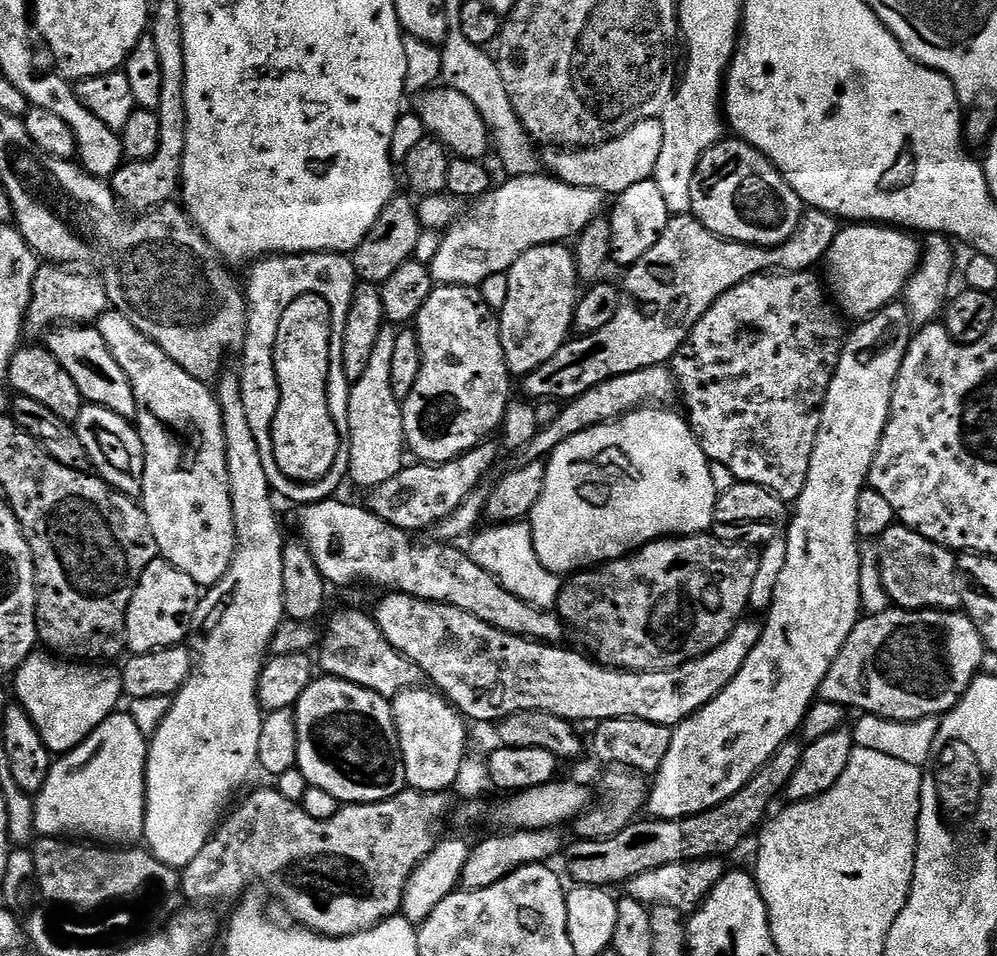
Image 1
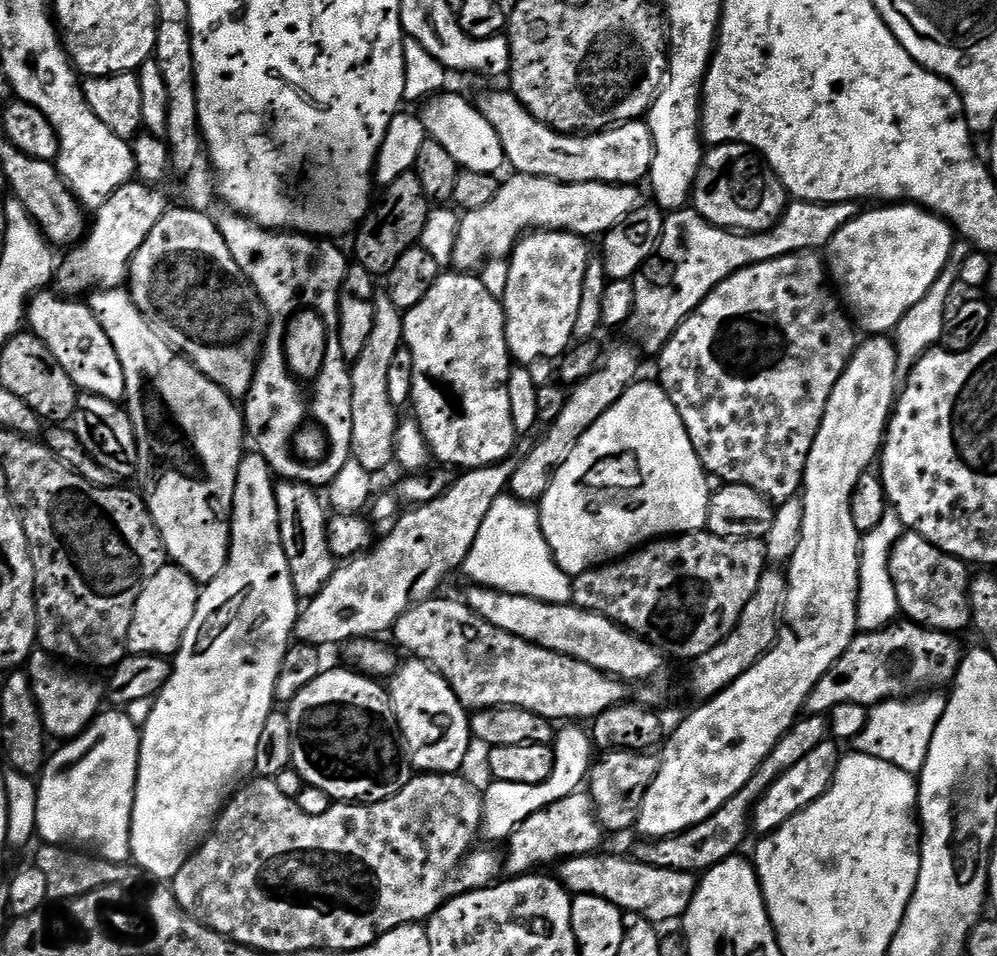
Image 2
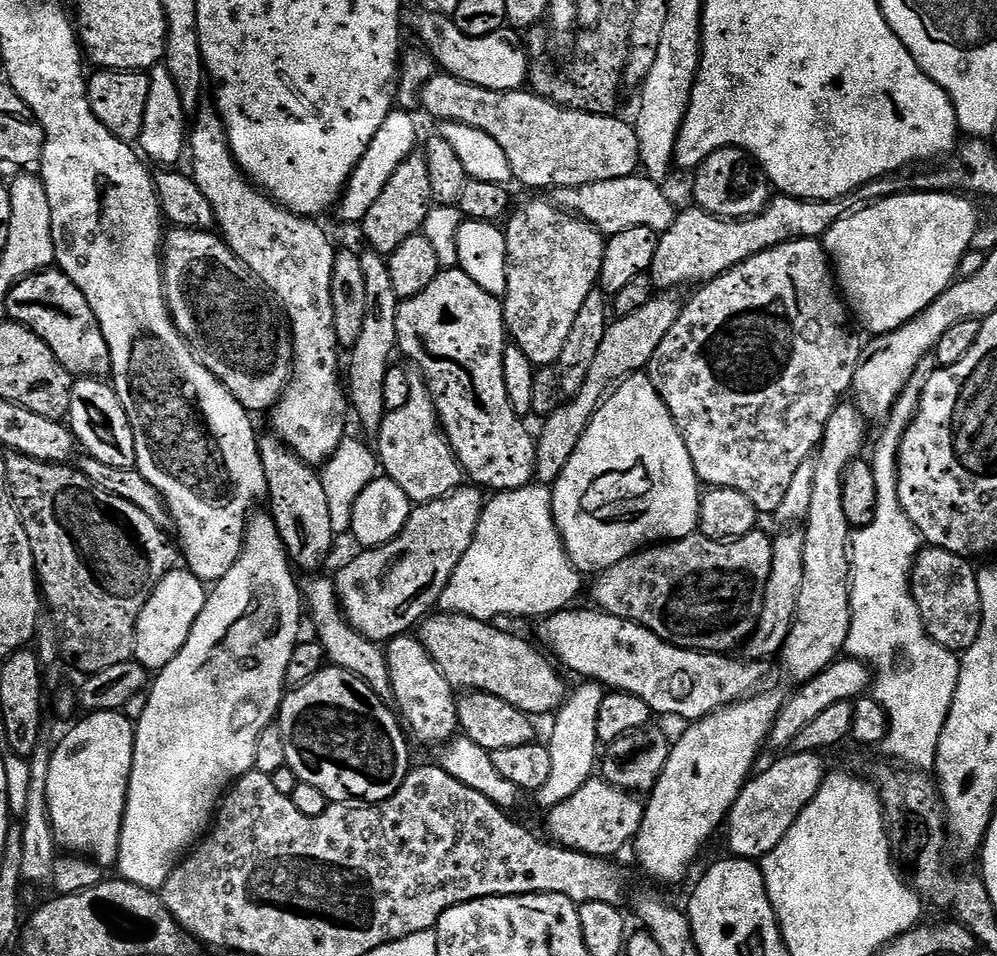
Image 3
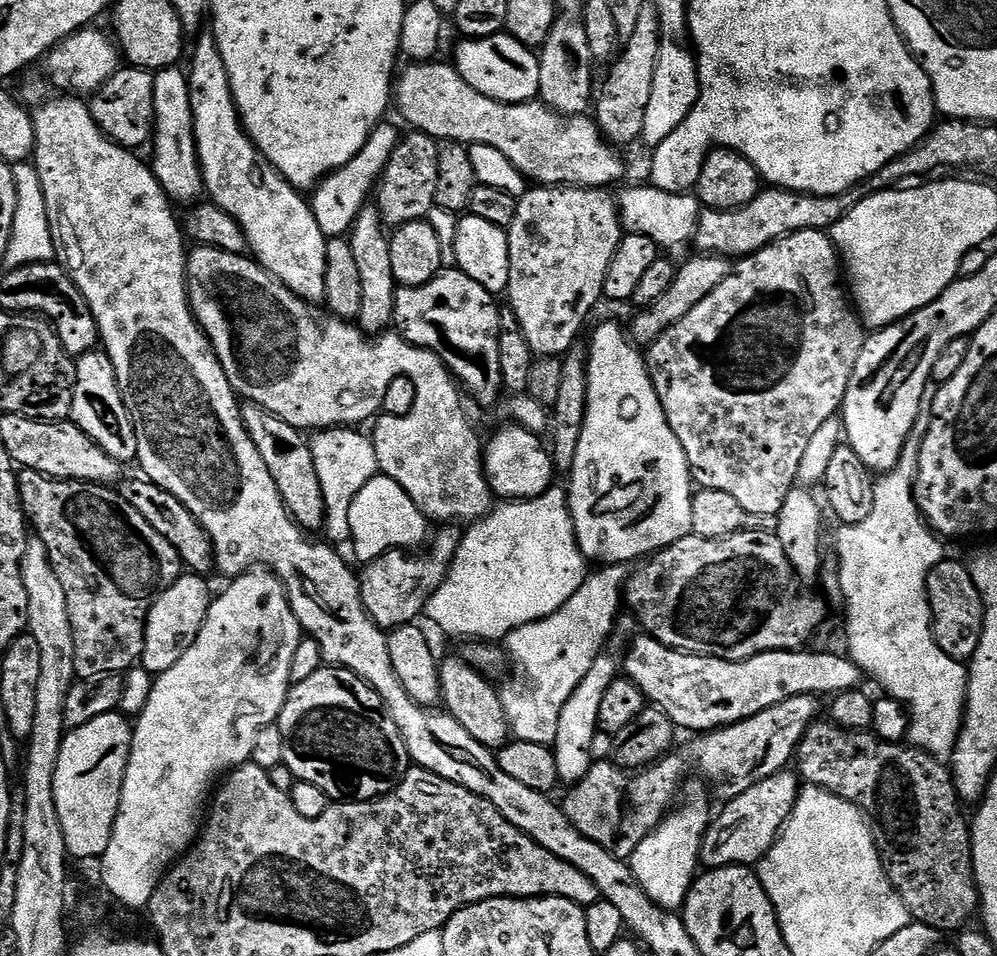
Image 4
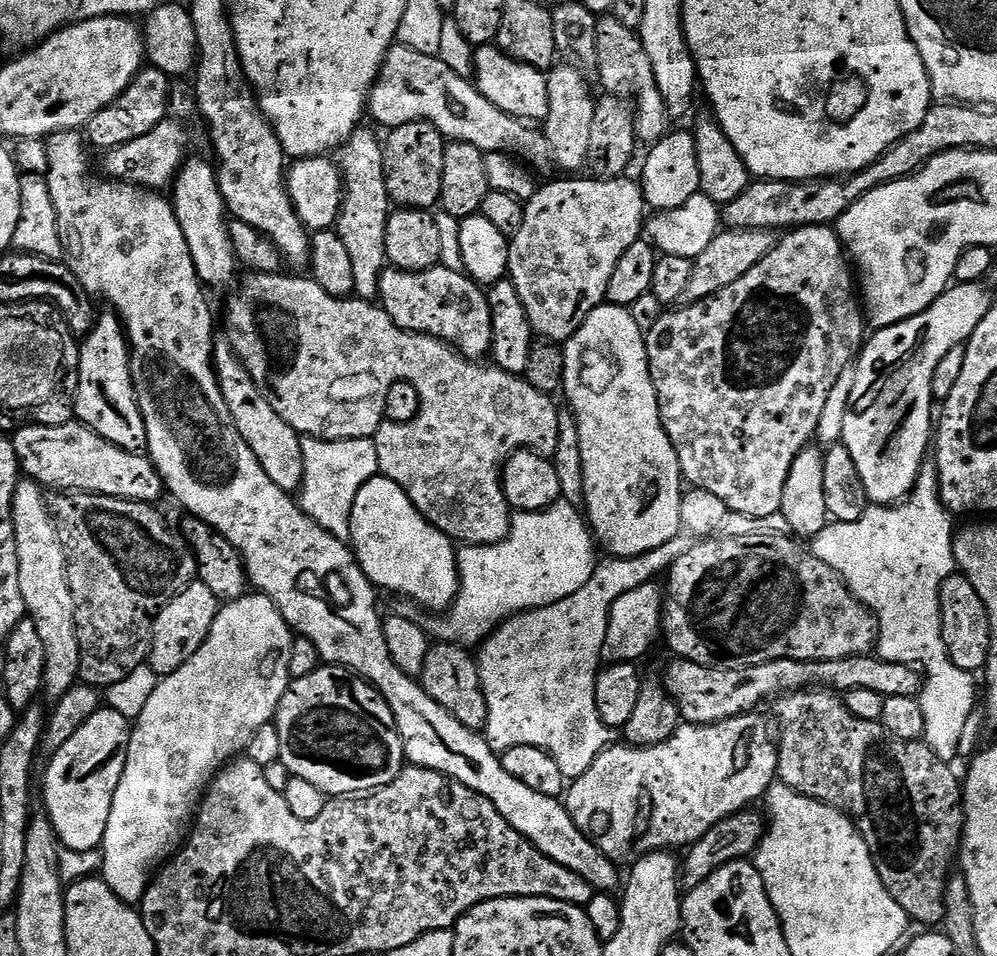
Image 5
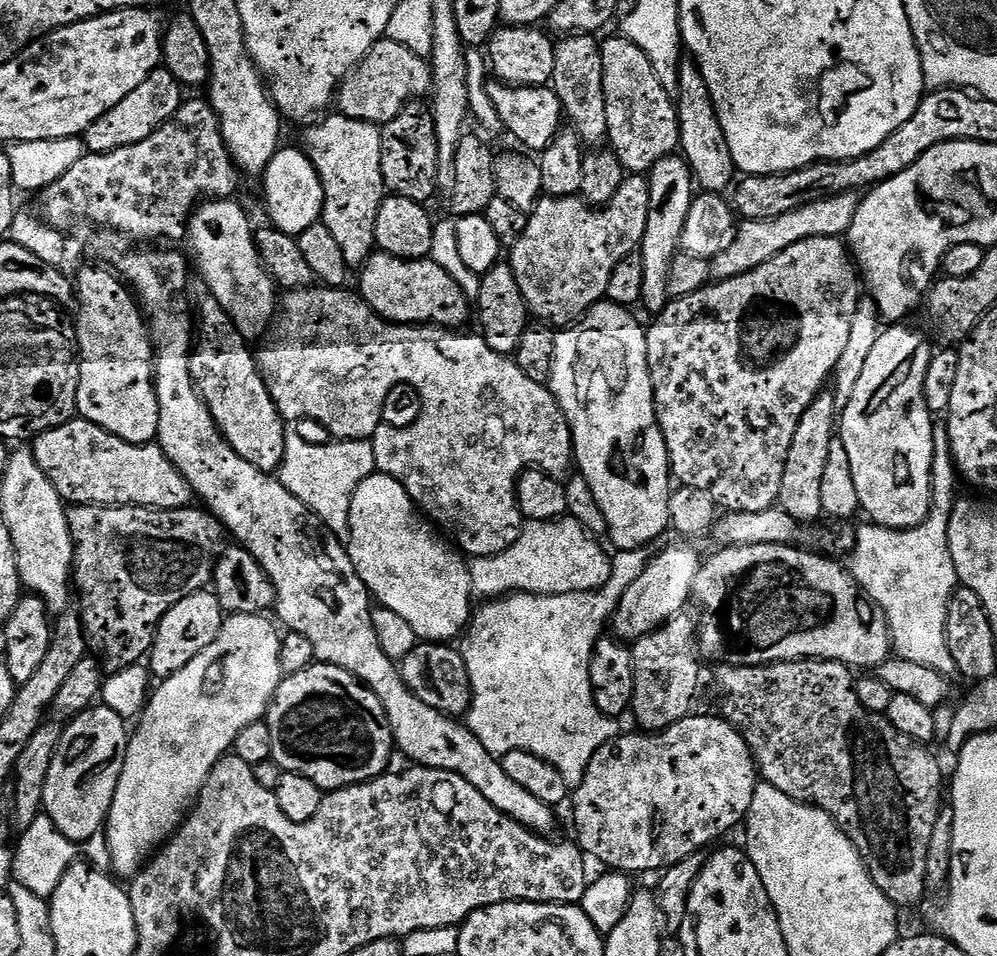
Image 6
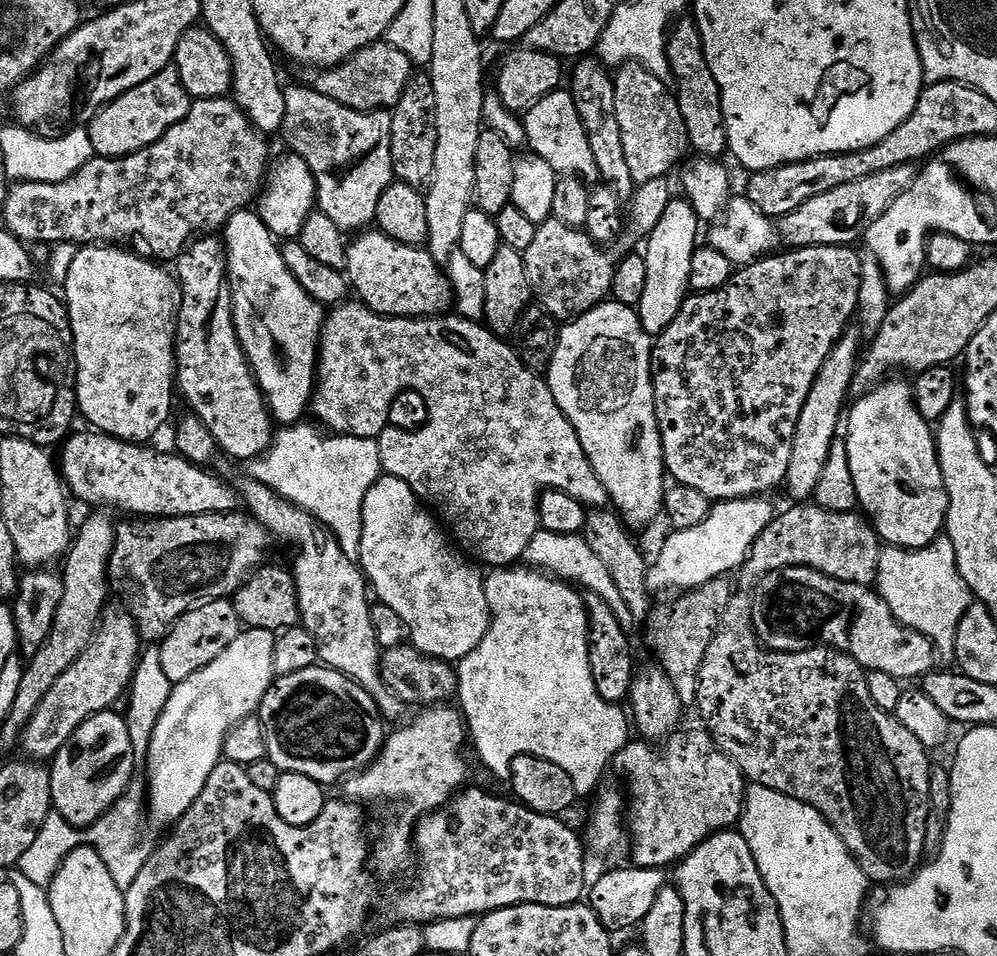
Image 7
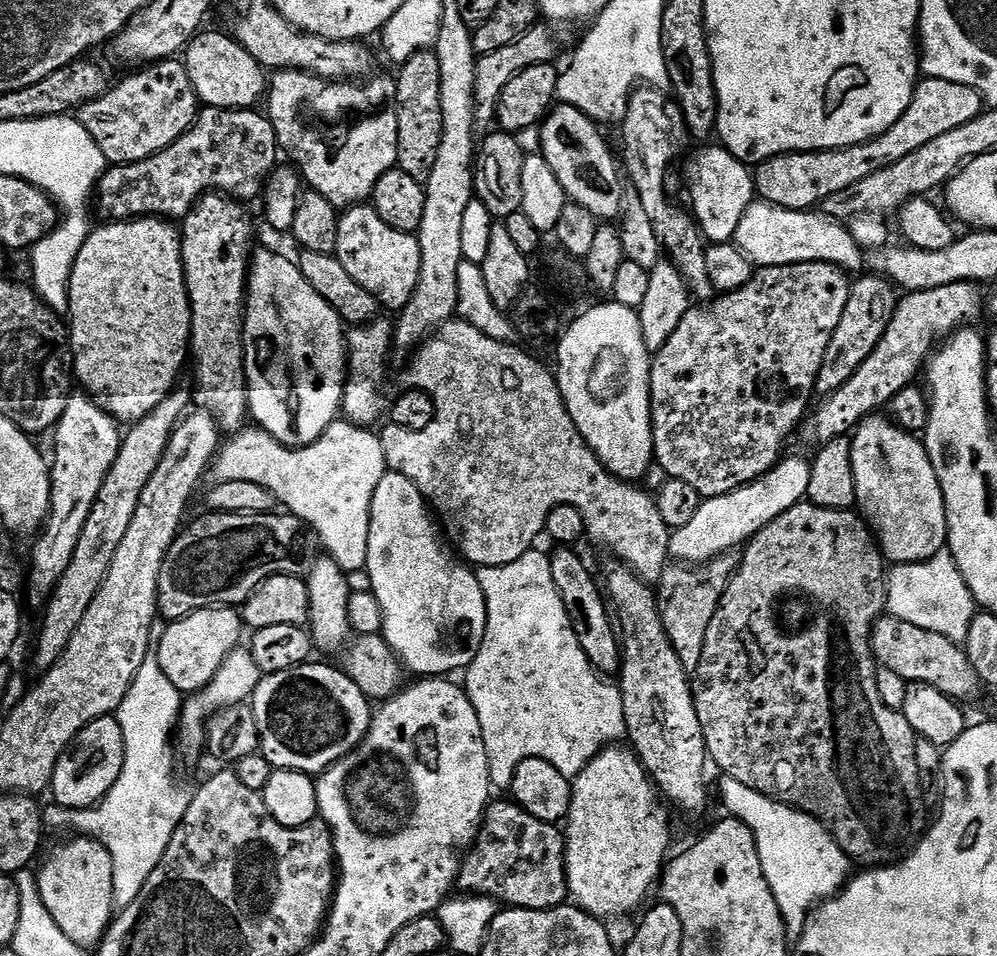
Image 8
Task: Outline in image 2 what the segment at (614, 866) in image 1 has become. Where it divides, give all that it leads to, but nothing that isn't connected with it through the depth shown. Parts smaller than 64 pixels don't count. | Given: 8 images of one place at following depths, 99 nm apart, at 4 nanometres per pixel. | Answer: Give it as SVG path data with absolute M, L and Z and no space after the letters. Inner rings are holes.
M801 715L796 723L790 726L790 730L786 730L786 734L782 734L782 738L778 738L774 750L770 750L770 754L766 754L762 766L758 766L758 770L754 770L750 782L746 782L746 786L742 786L742 790L738 790L738 794L734 794L734 798L730 798L719 810L710 814L710 818L706 818L706 822L700 822L698 826L679 832L677 836L667 836L664 840L640 842L644 844L637 846L636 852L634 852L635 859L650 866L658 866L662 870L703 874L709 868L718 866L718 862L737 855L741 851L740 847L743 846L748 832L750 833L752 810L762 798L762 794L766 794L770 790L770 786L774 786L774 782L778 778L782 778L782 774L786 774L786 770L790 770L790 766L802 762L802 758L806 758L806 754L810 754L810 750L815 750L817 746L826 743L829 736L828 722L823 715Z

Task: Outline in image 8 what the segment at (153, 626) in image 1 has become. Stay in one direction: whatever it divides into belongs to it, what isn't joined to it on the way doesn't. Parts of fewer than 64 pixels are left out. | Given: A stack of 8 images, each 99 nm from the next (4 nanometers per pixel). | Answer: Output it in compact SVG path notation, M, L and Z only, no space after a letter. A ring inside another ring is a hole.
M235 607L199 608L189 616L171 621L158 649L158 662L181 694L200 692L218 674L222 662L235 652L240 640L242 616Z

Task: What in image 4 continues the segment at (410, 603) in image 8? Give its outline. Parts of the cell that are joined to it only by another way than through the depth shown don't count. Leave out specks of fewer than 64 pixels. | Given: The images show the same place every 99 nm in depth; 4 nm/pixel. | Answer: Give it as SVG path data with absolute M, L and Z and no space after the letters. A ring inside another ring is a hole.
M383 474L366 482L358 498L354 498L354 506L350 506L350 548L356 551L361 565L369 564L387 552L419 549L429 539L428 527L428 517L420 513L410 494L398 482Z

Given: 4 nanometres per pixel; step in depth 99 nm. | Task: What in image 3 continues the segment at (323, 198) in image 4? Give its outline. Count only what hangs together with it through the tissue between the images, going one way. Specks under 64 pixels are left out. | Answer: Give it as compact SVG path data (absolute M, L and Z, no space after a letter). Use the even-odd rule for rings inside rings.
M393 110L386 118L386 122L378 126L378 134L374 134L374 142L370 142L366 154L362 154L358 166L348 180L344 195L338 201L338 213L340 212L341 218L346 223L363 225L366 214L370 214L382 190L386 190L386 182L390 182L394 170L398 170L398 166L402 166L404 159L417 151L416 124L412 121L412 116L413 113L408 110Z

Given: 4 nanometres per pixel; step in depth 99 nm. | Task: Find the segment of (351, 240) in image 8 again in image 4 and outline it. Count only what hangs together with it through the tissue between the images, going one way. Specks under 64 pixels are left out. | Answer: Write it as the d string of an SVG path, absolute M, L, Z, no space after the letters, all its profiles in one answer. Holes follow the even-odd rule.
M444 270L417 288L397 287L394 328L415 348L431 350L471 399L473 396L480 404L492 404L502 393L498 366L501 305L496 300L464 272Z

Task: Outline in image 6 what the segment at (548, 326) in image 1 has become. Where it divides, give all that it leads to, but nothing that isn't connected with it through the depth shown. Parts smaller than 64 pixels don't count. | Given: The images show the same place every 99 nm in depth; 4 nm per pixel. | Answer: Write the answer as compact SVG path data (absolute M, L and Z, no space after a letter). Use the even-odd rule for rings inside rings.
M625 175L618 194L609 204L593 206L580 196L545 195L531 209L526 234L510 249L510 263L522 298L526 298L529 313L537 321L553 329L563 330L580 323L597 304L607 297L610 274L622 258L633 255L644 241L651 204L651 190L643 175Z

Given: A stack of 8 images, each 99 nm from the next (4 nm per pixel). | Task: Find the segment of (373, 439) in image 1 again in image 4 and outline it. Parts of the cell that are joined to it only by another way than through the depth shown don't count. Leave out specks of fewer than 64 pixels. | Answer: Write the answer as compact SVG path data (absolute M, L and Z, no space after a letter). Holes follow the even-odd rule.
M366 206L358 214L351 232L346 239L350 242L350 251L354 253L356 265L362 281L362 310L358 317L361 332L375 338L387 333L396 319L397 283L390 262L390 236L386 231L384 219L375 206Z

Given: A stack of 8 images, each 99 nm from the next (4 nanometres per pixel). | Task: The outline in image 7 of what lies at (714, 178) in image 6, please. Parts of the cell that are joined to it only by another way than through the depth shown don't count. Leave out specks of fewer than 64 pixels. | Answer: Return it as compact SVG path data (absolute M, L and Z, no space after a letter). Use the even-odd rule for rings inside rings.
M677 19L671 25L664 46L672 71L674 95L682 110L682 122L688 131L691 151L704 158L720 158L728 152L726 126L722 114L722 94L718 90L718 82L714 82L714 74L710 74L706 50L702 46L695 19L684 19Z

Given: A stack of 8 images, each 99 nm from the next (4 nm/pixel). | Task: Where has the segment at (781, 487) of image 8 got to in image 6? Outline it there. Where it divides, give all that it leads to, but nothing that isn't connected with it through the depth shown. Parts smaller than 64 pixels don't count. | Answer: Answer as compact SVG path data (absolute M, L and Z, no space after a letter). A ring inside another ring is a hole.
M668 548L665 552L657 551L646 570L642 570L638 582L634 582L634 586L630 586L626 594L622 594L619 606L612 613L611 631L625 642L635 642L681 615L685 611L684 607L690 604L692 583L701 563L702 556L692 548Z

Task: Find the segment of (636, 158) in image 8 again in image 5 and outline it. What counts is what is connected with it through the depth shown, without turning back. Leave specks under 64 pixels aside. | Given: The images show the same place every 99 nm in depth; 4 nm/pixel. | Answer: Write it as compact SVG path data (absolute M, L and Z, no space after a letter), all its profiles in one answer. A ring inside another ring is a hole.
M604 14L597 19L598 50L594 71L600 75L603 91L609 96L630 98L636 109L636 139L641 145L651 146L658 143L670 131L670 117L662 94L658 90L658 82L654 78L654 70L650 58L646 54L644 44L640 41L637 29L622 26L615 14Z

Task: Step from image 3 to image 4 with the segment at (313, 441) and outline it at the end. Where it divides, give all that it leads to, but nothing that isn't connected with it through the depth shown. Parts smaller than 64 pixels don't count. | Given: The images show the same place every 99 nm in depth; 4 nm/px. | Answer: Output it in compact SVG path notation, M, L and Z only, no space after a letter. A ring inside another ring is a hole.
M204 34L195 41L196 49L192 52L192 65L187 65L188 85L190 86L190 106L194 110L194 138L196 139L196 153L200 159L200 173L204 179L204 192L207 199L211 203L216 204L229 216L238 222L238 226L242 226L242 230L246 234L246 242L248 243L248 252L254 257L257 264L261 268L265 268L271 276L278 282L282 282L290 289L290 291L299 296L301 300L316 306L321 303L326 294L326 246L328 240L325 237L323 230L318 226L318 222L312 213L312 205L307 199L304 200L301 193L290 182L286 182L286 178L282 178L279 172L272 167L272 163L262 155L259 150L252 144L252 140L246 134L243 122L240 121L240 111L236 109L236 103L232 97L230 90L230 78L226 74L226 62L222 62L222 54L218 54L218 46L216 40L211 34Z

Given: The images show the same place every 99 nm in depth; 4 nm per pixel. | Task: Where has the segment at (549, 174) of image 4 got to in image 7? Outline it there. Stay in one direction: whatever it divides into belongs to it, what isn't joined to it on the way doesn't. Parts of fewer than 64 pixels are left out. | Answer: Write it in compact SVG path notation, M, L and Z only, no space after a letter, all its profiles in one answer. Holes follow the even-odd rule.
M377 42L366 45L335 68L325 68L315 74L317 76L310 80L310 86L318 94L334 98L334 102L342 102L342 106L350 106L359 112L374 112L396 107L398 98L402 98L402 90L406 90L413 78L414 65L406 54L394 50L394 46Z

